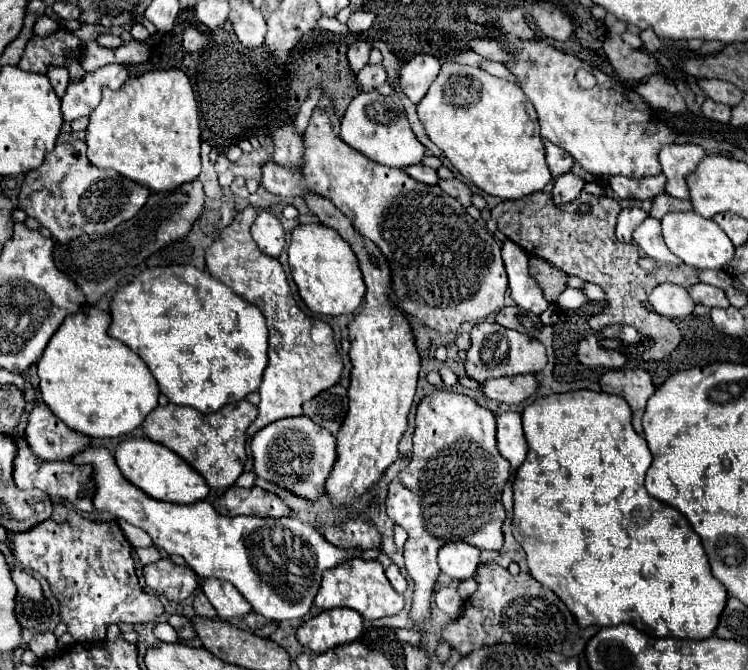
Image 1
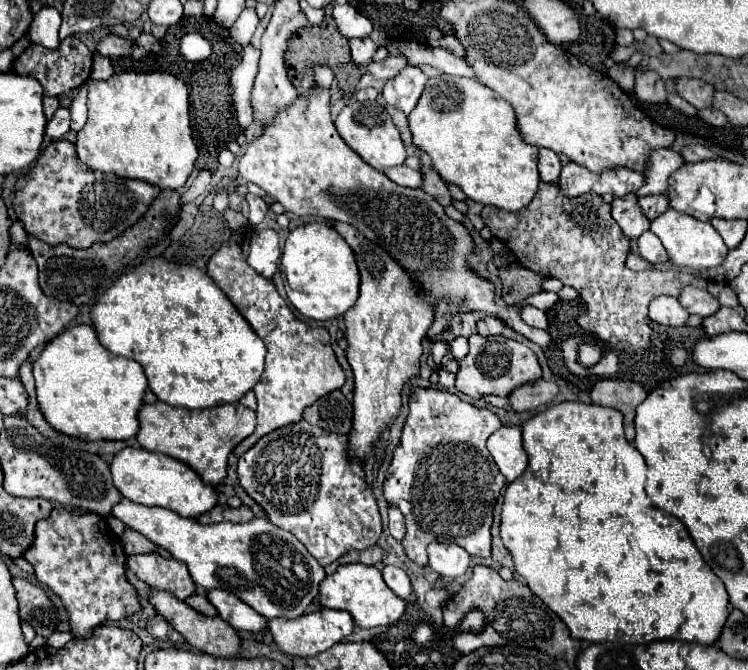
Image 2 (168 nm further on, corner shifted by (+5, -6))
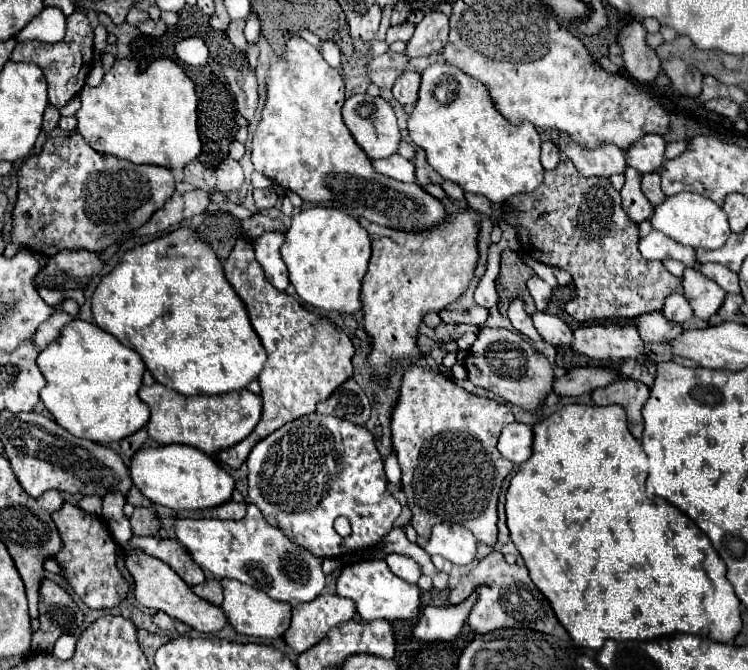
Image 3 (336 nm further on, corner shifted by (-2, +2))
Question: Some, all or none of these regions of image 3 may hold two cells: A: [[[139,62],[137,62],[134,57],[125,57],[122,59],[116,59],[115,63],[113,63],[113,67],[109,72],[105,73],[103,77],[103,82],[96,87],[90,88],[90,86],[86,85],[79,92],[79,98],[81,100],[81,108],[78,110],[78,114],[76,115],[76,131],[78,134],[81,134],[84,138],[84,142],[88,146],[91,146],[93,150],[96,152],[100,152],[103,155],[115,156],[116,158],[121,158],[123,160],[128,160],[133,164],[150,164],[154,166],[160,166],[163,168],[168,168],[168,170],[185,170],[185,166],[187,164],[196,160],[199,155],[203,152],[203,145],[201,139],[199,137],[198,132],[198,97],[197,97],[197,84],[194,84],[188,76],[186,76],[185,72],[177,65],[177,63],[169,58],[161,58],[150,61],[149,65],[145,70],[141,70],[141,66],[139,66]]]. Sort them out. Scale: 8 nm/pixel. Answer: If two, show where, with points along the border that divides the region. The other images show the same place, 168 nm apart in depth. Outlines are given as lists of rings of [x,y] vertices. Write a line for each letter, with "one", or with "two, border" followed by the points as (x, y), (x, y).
A: one

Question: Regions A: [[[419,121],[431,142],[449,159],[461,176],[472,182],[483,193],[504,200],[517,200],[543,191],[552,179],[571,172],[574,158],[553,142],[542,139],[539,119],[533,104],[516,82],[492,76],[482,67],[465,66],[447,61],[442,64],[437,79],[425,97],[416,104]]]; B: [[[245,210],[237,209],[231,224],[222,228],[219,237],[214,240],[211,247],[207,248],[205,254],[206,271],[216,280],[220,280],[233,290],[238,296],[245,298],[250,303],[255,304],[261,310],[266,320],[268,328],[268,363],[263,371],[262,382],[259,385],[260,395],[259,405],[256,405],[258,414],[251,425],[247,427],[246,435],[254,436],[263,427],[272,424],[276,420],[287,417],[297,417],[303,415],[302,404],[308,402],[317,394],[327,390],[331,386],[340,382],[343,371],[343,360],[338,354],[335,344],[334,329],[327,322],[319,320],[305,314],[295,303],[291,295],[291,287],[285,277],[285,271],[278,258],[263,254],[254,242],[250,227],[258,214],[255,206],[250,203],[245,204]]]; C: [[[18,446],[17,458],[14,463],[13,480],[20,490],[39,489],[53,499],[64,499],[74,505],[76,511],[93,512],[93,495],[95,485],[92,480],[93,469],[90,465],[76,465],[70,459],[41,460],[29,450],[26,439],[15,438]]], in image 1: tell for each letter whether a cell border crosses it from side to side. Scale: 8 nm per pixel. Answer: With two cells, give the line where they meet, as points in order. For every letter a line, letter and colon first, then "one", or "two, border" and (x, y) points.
A: two, border (543, 139), (545, 160), (552, 178)
B: one
C: one

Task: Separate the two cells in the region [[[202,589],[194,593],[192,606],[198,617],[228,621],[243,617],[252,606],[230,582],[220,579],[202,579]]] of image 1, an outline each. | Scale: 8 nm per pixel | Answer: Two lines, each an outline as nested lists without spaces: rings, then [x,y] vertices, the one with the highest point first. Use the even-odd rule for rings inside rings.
[[[202,579],[202,592],[207,596],[219,620],[228,621],[234,617],[243,617],[252,611],[252,606],[241,596],[230,582],[220,579]]]
[[[197,590],[193,596],[192,606],[198,617],[205,617],[206,619],[218,618],[217,611],[215,611],[215,608],[213,608],[213,605],[211,605],[211,602],[209,602],[202,590]]]

